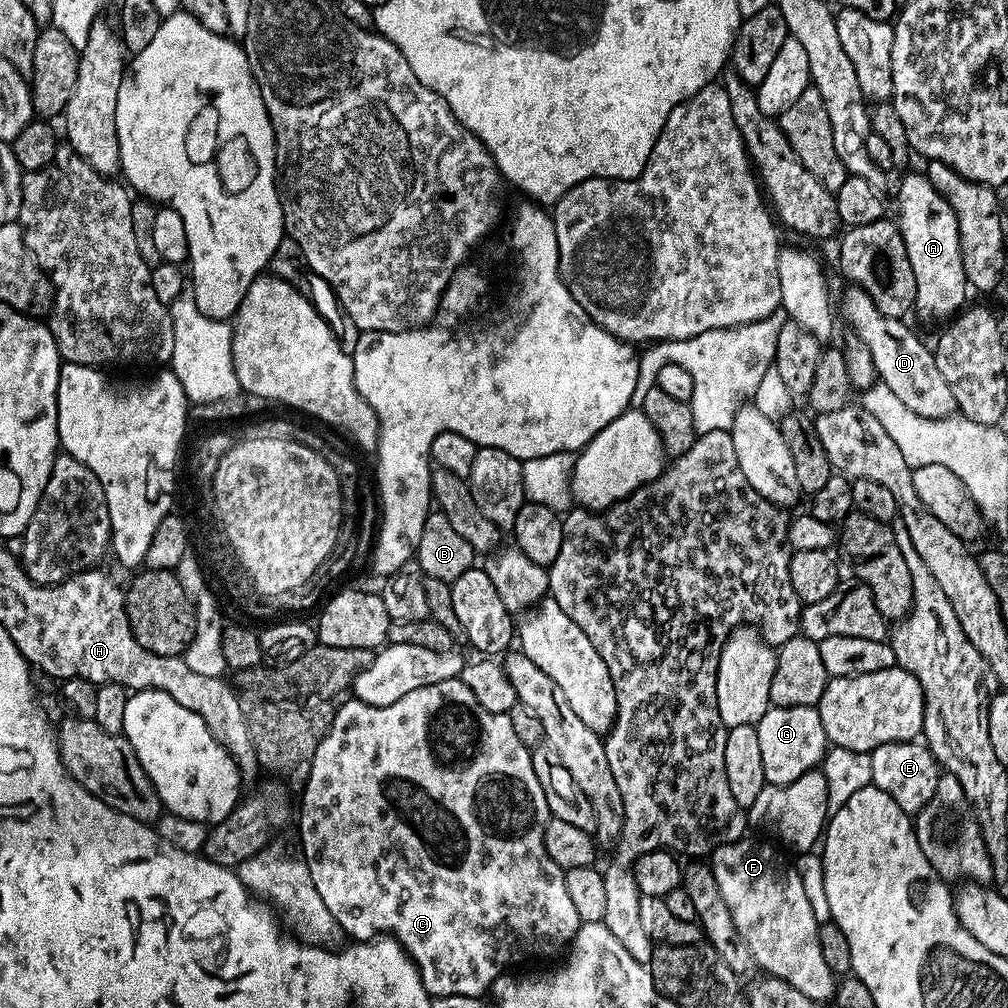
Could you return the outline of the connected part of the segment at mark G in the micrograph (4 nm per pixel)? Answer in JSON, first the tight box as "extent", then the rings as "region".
{"extent":[756,706,829,785],"region":[[[816,706],[769,707],[756,723],[762,753],[762,774],[765,785],[798,782],[802,774],[819,769],[829,750],[826,730],[822,730],[820,709]]]}

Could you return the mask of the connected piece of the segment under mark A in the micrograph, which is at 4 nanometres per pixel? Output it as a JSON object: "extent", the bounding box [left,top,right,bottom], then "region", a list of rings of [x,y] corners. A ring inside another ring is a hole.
{"extent":[896,171,970,321],"region":[[[923,171],[906,173],[900,180],[896,196],[900,199],[898,223],[902,242],[906,242],[910,270],[914,270],[915,315],[920,315],[924,320],[951,321],[965,307],[964,299],[970,293],[962,262],[958,218],[950,202],[934,190],[930,178]]]}

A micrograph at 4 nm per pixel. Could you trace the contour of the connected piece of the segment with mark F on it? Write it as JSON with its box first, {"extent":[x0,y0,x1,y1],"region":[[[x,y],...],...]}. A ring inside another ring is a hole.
{"extent":[710,839,838,1001],"region":[[[760,839],[726,842],[710,854],[722,899],[730,906],[734,926],[738,926],[742,942],[750,946],[750,954],[761,973],[790,982],[790,986],[801,990],[808,998],[831,1001],[838,980],[822,955],[820,923],[812,911],[801,874],[795,863],[779,852],[775,843],[767,844],[767,839]]]}

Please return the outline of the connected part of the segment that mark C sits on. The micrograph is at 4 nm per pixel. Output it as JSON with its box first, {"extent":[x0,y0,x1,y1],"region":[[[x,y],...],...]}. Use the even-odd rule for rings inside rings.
{"extent":[298,678,581,997],"region":[[[458,678],[410,690],[410,694],[398,698],[398,702],[390,702],[390,706],[370,706],[361,700],[348,698],[332,713],[332,725],[322,742],[318,742],[318,750],[314,750],[314,762],[310,762],[310,774],[302,785],[302,792],[304,797],[298,800],[298,847],[306,858],[310,878],[314,878],[314,890],[318,890],[322,902],[326,902],[326,910],[334,914],[345,937],[353,941],[375,940],[381,934],[391,934],[416,963],[429,996],[483,997],[492,983],[505,975],[507,968],[504,967],[515,956],[528,960],[531,956],[563,953],[576,937],[581,922],[572,900],[566,895],[565,869],[559,868],[554,858],[546,854],[544,835],[550,813],[546,794],[542,794],[542,786],[534,775],[531,751],[518,742],[518,734],[514,734],[508,714],[490,714],[490,710],[482,707],[478,698],[474,698],[473,692]]]}

